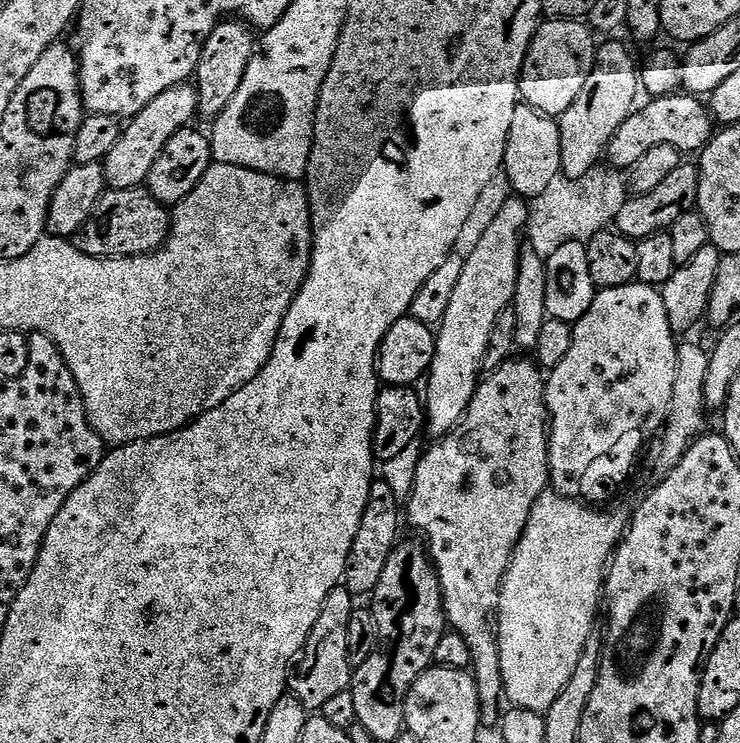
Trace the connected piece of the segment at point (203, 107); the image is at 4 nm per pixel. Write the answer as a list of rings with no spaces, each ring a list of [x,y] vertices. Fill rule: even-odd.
[[[228,18],[206,38],[202,46],[202,54],[198,58],[198,66],[194,77],[194,87],[198,94],[198,112],[208,122],[216,119],[226,110],[230,98],[238,94],[238,86],[242,86],[242,77],[246,75],[246,66],[250,66],[250,58],[258,47],[257,37],[249,25],[236,18]]]

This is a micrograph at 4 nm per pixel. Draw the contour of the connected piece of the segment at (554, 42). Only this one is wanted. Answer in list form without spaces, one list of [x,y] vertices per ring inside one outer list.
[[[545,19],[536,29],[520,71],[520,100],[553,118],[570,110],[570,106],[574,106],[574,98],[582,94],[582,86],[586,86],[586,78],[590,78],[594,70],[598,47],[595,38],[593,29],[587,23]]]

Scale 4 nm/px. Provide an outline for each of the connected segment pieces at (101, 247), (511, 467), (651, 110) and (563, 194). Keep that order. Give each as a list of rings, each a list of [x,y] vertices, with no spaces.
[[[147,187],[139,188],[113,188],[105,191],[104,197],[98,202],[98,206],[94,206],[94,214],[90,214],[90,218],[86,222],[86,226],[82,226],[82,230],[76,237],[74,243],[78,250],[82,250],[82,254],[90,254],[91,256],[145,256],[151,252],[156,252],[168,241],[168,233],[172,230],[172,213],[162,202],[158,202],[158,198],[154,198],[154,194],[150,194]]]
[[[510,358],[502,366],[491,369],[476,385],[476,393],[470,402],[470,406],[466,410],[464,417],[460,419],[460,425],[449,432],[447,436],[437,439],[436,445],[421,458],[416,464],[416,473],[412,476],[412,493],[409,494],[408,500],[406,496],[406,520],[413,524],[419,535],[426,541],[426,547],[429,556],[432,557],[432,564],[436,568],[436,573],[440,579],[440,589],[442,590],[442,598],[444,599],[444,615],[447,623],[450,625],[451,631],[455,635],[462,637],[466,642],[466,646],[470,650],[470,658],[472,659],[472,667],[470,669],[476,685],[478,686],[478,698],[480,699],[480,718],[485,725],[499,725],[502,715],[502,707],[500,708],[500,700],[505,699],[504,679],[502,678],[502,662],[500,661],[500,642],[496,634],[496,607],[500,604],[500,587],[504,581],[506,570],[512,561],[512,555],[516,549],[516,543],[520,537],[524,535],[524,527],[530,518],[530,510],[534,506],[534,502],[538,502],[538,498],[549,487],[550,477],[548,474],[548,442],[550,439],[550,421],[548,418],[548,407],[544,401],[544,385],[546,376],[543,371],[531,359],[516,360]]]
[[[691,94],[658,96],[647,101],[644,109],[633,111],[626,122],[614,134],[606,153],[606,160],[613,169],[630,170],[642,158],[642,154],[654,150],[654,146],[674,146],[682,154],[699,154],[712,141],[714,121],[709,105]]]
[[[597,166],[582,179],[570,179],[564,173],[553,177],[545,193],[529,203],[526,238],[531,251],[547,259],[568,241],[588,241],[605,231],[620,214],[629,200],[630,190],[623,175],[613,169]]]

